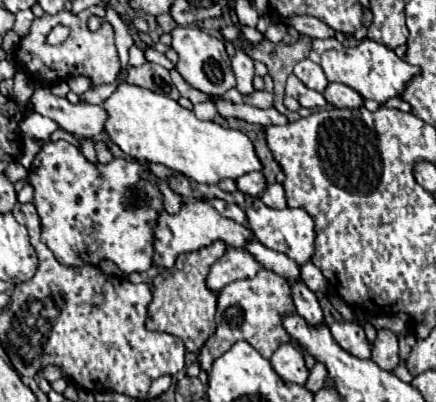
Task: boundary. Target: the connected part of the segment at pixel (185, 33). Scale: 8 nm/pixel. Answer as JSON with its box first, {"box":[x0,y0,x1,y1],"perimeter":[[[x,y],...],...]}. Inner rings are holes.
{"box":[171,26,235,96],"perimeter":[[[177,26],[171,30],[171,38],[173,38],[171,48],[179,54],[177,70],[193,88],[197,88],[205,94],[217,96],[235,86],[235,74],[231,70],[231,62],[225,52],[223,40],[203,32],[197,26]]]}

